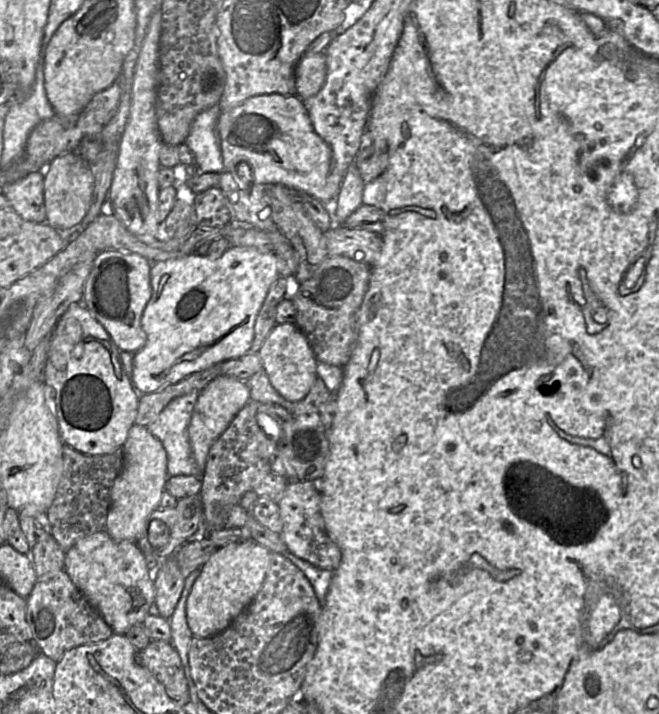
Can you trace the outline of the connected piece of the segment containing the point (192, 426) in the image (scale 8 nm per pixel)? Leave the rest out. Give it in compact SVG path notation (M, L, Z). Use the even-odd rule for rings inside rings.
M221 375L199 392L188 426L189 441L200 474L204 473L212 444L227 429L232 419L250 400L250 389L245 380Z

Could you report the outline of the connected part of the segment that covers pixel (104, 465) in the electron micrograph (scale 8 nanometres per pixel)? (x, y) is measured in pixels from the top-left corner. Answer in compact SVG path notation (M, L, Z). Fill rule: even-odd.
M64 445L63 473L53 503L46 510L52 536L66 552L79 540L105 529L110 507L110 493L123 468L122 449L111 454L90 456Z

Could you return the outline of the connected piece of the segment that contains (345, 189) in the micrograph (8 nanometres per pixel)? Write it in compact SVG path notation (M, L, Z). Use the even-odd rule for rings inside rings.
M354 161L350 164L336 198L335 224L342 225L363 204L365 183Z

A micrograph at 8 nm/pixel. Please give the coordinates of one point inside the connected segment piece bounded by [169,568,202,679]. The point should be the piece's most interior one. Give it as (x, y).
(181, 635)

